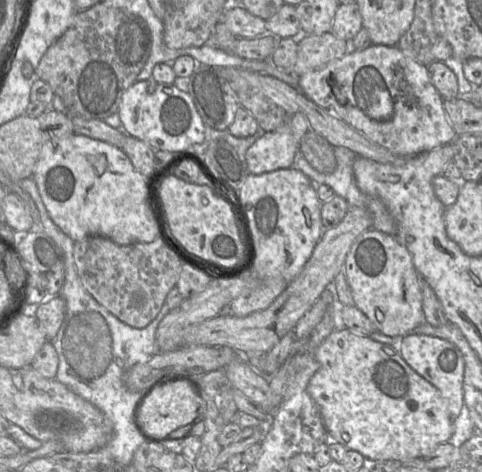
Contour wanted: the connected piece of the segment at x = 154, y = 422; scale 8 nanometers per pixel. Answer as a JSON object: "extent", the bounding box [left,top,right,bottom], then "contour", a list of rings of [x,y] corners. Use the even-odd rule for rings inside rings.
{"extent":[133,381,199,439],"contour":[[[186,381],[170,382],[147,393],[136,406],[133,417],[144,437],[165,439],[175,429],[192,423],[199,415],[198,401]]]}

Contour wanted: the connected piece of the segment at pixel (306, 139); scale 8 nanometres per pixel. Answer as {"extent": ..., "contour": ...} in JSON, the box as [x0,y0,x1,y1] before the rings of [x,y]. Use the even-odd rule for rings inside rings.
{"extent":[299,129,336,174],"contour":[[[311,129],[300,140],[299,151],[308,163],[321,173],[330,174],[336,169],[334,147]]]}

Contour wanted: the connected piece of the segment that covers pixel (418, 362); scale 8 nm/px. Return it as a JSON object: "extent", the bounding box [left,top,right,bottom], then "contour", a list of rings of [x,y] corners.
{"extent":[399,332,464,421],"contour":[[[411,332],[400,340],[399,353],[417,374],[437,388],[447,403],[451,420],[454,421],[464,405],[464,359],[461,351],[445,339]]]}

